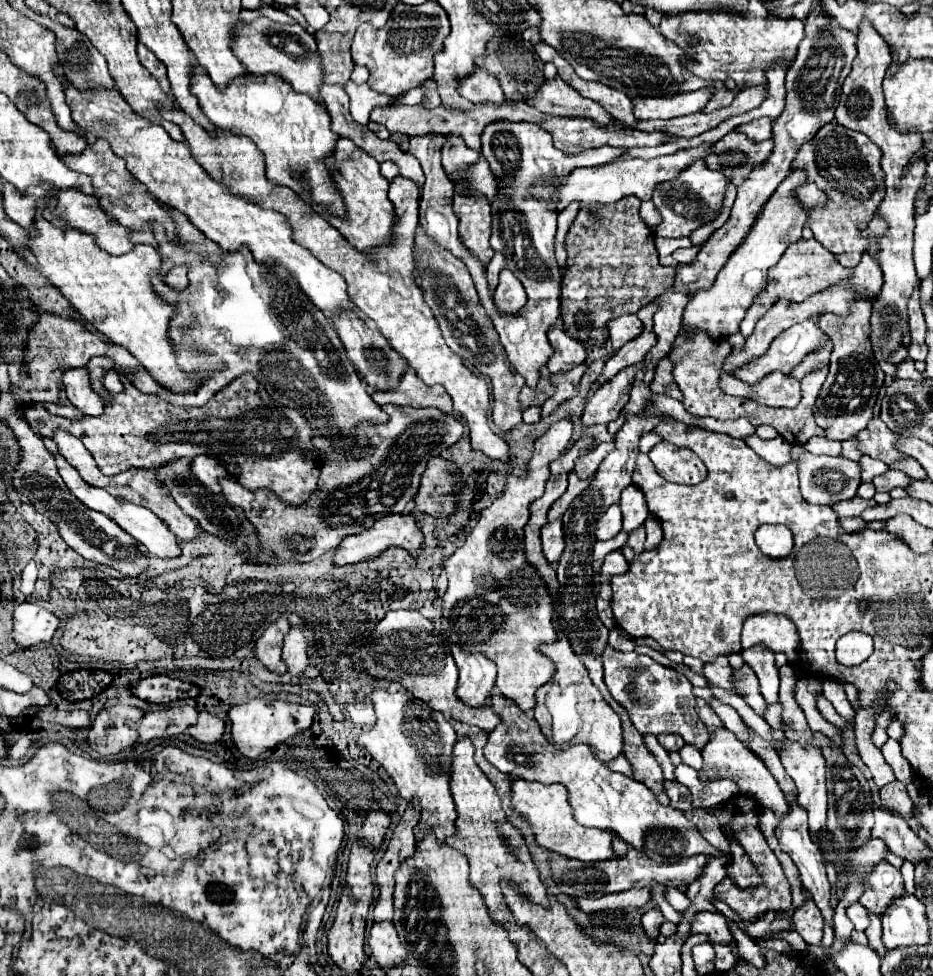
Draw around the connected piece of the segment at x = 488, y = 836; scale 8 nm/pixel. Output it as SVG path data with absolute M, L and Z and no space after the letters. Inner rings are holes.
M458 737L454 749L452 749L452 767L450 767L450 791L452 799L456 803L458 819L456 819L456 833L446 839L450 847L456 847L458 851L464 851L470 863L470 883L482 891L486 905L490 907L494 921L504 921L500 917L500 905L504 905L504 897L500 891L500 879L512 879L520 887L520 891L528 893L530 899L536 899L536 903L546 903L546 887L542 885L538 877L538 869L530 857L528 847L524 845L524 839L518 839L522 835L518 829L510 831L506 827L506 815L502 811L500 795L496 787L490 783L490 779L482 773L482 769L474 763L474 745L470 737ZM508 837L514 851L508 851L506 843L502 841Z

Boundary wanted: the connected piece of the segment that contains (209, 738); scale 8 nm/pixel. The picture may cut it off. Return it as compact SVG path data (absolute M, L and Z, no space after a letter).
M200 711L198 723L188 729L188 733L202 743L216 743L224 733L224 721L208 711Z

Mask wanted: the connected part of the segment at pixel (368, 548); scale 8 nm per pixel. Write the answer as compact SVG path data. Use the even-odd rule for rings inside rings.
M386 515L384 519L378 519L368 531L344 539L334 553L334 563L358 563L366 557L382 553L392 545L404 547L410 555L416 557L420 543L422 531L416 527L412 515Z

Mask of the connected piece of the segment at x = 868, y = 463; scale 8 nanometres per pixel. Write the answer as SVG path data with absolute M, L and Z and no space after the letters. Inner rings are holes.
M864 455L864 457L860 459L860 469L862 469L862 481L864 481L864 483L868 483L868 481L872 481L876 475L884 475L884 473L888 471L888 467L886 467L882 461L872 459L872 457L868 457L868 455Z

